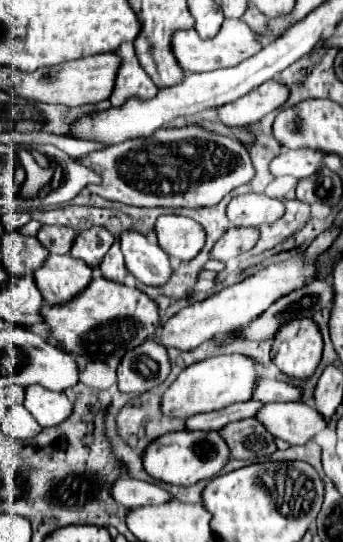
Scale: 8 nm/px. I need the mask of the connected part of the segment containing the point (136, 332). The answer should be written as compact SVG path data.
M104 277L92 279L92 285L88 285L84 293L64 305L44 305L42 315L52 327L50 337L60 347L86 359L120 359L128 349L144 343L160 327L160 309L154 299L136 287L126 287Z

